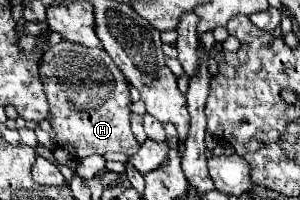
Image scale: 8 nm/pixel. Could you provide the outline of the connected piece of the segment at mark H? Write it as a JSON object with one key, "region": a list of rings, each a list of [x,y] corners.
{"region":[[[73,42],[49,46],[43,54],[39,76],[49,102],[47,120],[57,132],[57,144],[73,158],[81,160],[91,154],[125,154],[133,156],[139,148],[131,132],[131,94],[129,82],[105,54],[103,48],[85,48]]]}

